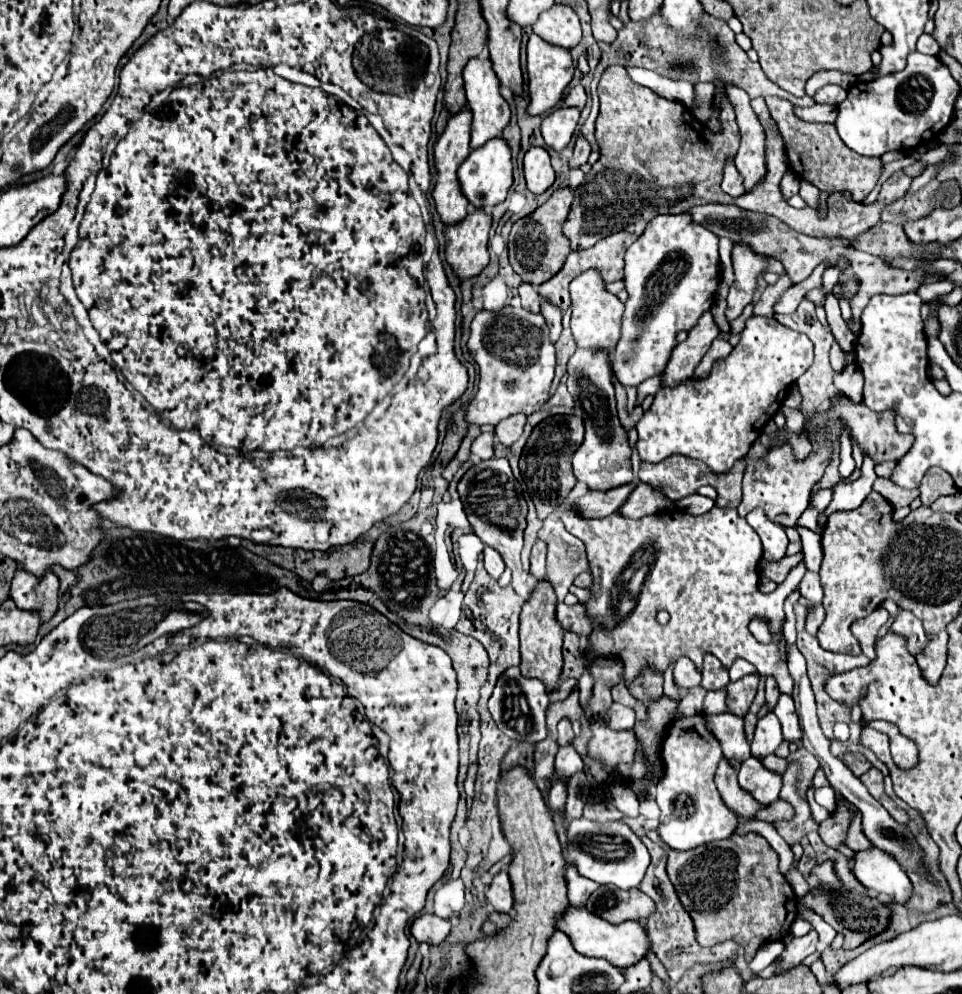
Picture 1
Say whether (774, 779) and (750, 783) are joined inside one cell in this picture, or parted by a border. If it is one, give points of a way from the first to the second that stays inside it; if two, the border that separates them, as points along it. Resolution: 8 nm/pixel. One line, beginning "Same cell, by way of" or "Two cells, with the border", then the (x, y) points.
Same cell, by way of (761, 779)

